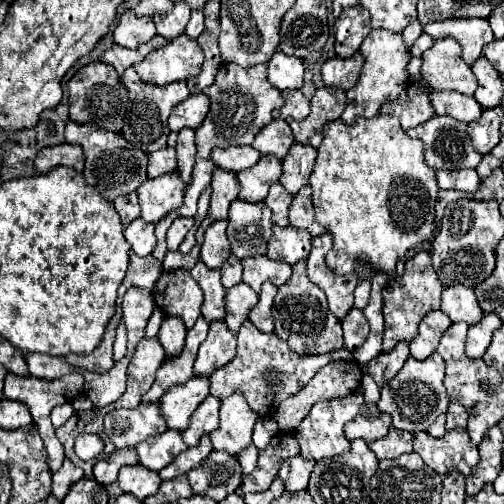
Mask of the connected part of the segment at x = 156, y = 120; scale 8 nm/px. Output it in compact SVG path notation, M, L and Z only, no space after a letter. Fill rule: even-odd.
M127 68L121 76L121 84L125 86L127 96L129 96L129 112L123 118L123 128L121 134L125 140L129 140L133 146L141 148L143 152L155 152L167 146L167 136L169 136L169 126L167 126L167 118L173 110L173 106L177 106L181 100L185 100L189 96L189 88L185 82L173 82L173 84L165 84L165 86L155 86L155 84L147 84L143 82L137 72L133 68Z

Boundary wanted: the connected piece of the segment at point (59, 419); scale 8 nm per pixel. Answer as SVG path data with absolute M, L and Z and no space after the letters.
M61 404L61 406L53 408L53 412L51 412L51 420L53 420L55 428L59 428L61 424L65 424L65 422L69 420L71 414L73 414L73 406L71 406L71 404Z

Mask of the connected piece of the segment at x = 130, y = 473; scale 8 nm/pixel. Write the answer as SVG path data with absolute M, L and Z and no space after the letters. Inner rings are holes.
M141 464L123 466L119 470L119 486L123 492L129 492L129 494L137 496L139 500L145 500L147 496L151 496L159 490L161 478L157 472L143 468Z

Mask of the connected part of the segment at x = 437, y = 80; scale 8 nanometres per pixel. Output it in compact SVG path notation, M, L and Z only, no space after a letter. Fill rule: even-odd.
M453 38L435 40L433 48L421 54L421 74L431 90L455 90L473 96L477 78L461 60L461 46Z

